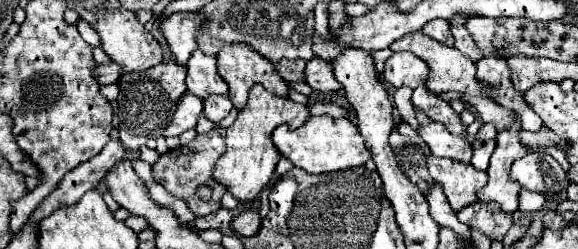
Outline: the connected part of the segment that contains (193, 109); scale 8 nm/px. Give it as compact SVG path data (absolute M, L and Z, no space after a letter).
M191 93L183 95L177 111L175 111L175 117L171 121L171 125L163 131L165 137L173 137L173 135L181 135L183 131L187 129L193 129L197 125L197 119L203 111L203 101Z

